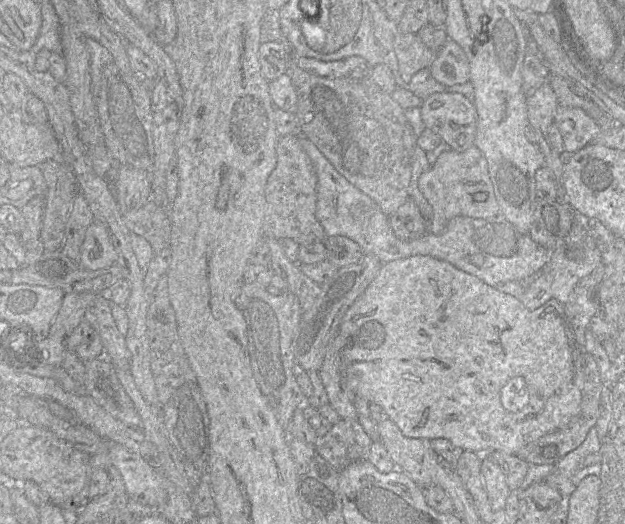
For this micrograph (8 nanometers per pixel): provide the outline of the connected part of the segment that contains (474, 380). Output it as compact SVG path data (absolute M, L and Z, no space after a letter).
M416 255L382 264L374 280L344 313L332 346L340 359L343 381L354 399L360 397L379 406L406 437L445 438L456 448L479 455L493 451L516 454L542 436L565 427L580 411L584 387L582 364L586 351L577 343L563 305L552 298L538 309L529 310L515 297L431 256Z

